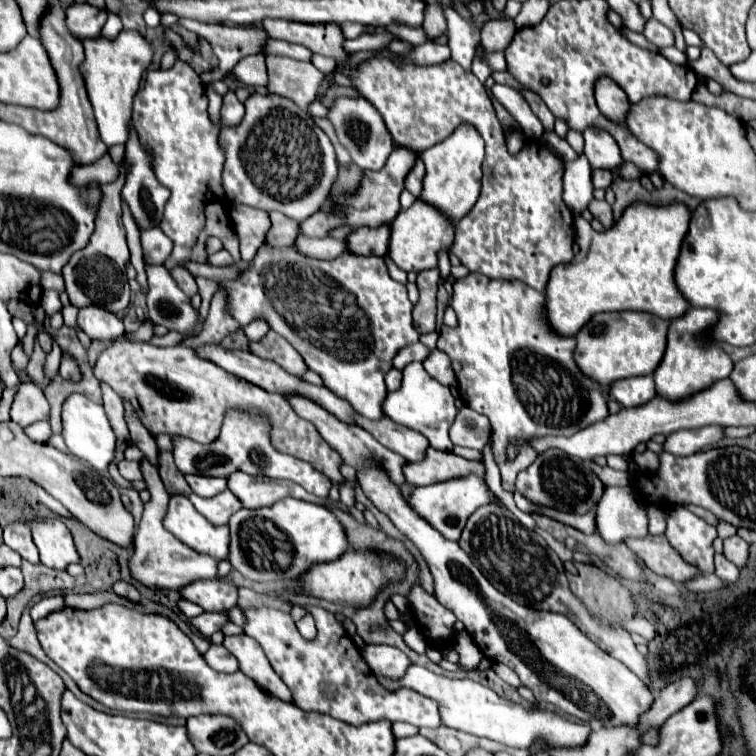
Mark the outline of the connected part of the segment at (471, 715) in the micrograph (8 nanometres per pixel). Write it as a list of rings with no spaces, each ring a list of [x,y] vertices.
[[[411,666],[401,682],[393,682],[387,678],[379,678],[379,682],[385,688],[415,688],[419,694],[429,696],[439,702],[443,708],[443,724],[461,730],[475,736],[485,736],[489,740],[513,746],[513,748],[529,748],[535,740],[543,740],[551,746],[569,746],[569,744],[583,744],[587,738],[587,732],[591,730],[587,724],[575,724],[569,722],[553,712],[545,710],[527,710],[521,704],[513,704],[507,698],[501,698],[491,688],[477,684],[473,680],[451,680],[439,674],[433,674],[431,670],[423,666]]]

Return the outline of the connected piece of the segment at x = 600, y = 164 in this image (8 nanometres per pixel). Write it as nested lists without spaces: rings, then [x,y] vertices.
[[[587,128],[583,132],[583,138],[585,138],[585,156],[591,168],[617,170],[623,164],[619,146],[607,132],[601,132],[597,128]]]

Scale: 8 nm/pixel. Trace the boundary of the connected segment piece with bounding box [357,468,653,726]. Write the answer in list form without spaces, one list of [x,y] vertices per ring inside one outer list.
[[[359,470],[357,480],[365,496],[375,502],[379,510],[385,512],[393,524],[421,550],[435,578],[437,600],[465,624],[465,630],[481,648],[483,656],[495,664],[501,662],[515,670],[521,684],[531,688],[539,704],[553,704],[563,714],[581,722],[635,726],[639,714],[649,708],[653,694],[623,662],[603,652],[567,616],[519,606],[507,594],[495,590],[457,542],[443,538],[407,506],[401,490],[391,484],[383,470]]]

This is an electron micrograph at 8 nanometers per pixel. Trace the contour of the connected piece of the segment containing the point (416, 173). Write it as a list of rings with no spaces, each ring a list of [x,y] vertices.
[[[417,158],[417,160],[415,160],[415,164],[413,164],[413,168],[411,168],[411,172],[409,172],[409,174],[407,174],[407,178],[405,178],[405,188],[407,188],[413,196],[419,196],[419,192],[421,192],[423,172],[425,172],[423,162],[421,162],[421,158]]]

